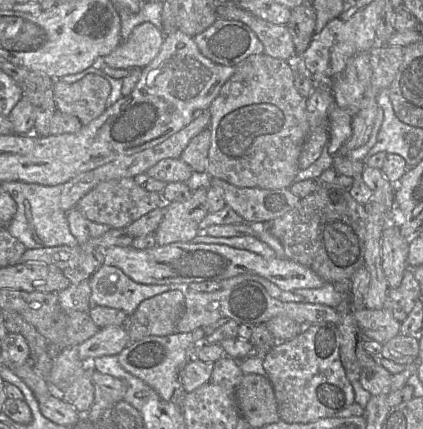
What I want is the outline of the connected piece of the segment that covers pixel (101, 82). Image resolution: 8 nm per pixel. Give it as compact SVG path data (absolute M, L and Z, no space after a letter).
M87 74L74 83L53 79L56 109L77 117L82 125L98 118L107 109L111 86L107 79L97 74Z

